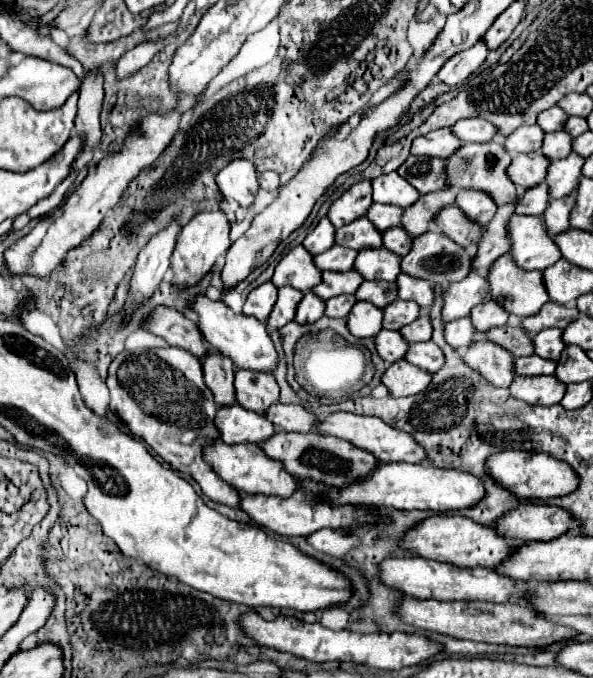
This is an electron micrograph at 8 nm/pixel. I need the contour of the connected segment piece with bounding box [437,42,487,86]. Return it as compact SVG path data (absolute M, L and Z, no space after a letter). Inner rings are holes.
M477 42L473 48L463 50L455 54L437 74L437 80L447 86L457 86L465 82L487 58L487 46L483 42Z

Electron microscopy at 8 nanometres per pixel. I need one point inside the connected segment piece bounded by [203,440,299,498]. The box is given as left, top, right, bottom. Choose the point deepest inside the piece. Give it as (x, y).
(246, 467)

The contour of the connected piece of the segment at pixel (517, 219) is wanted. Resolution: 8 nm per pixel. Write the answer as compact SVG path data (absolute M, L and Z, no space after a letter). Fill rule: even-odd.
M515 214L509 222L509 238L513 260L523 270L543 270L561 258L555 240L547 236L541 216Z

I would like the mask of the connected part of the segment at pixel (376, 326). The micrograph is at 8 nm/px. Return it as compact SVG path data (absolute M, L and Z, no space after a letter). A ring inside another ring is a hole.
M357 302L349 314L349 332L357 338L377 336L383 324L383 310L371 302Z

